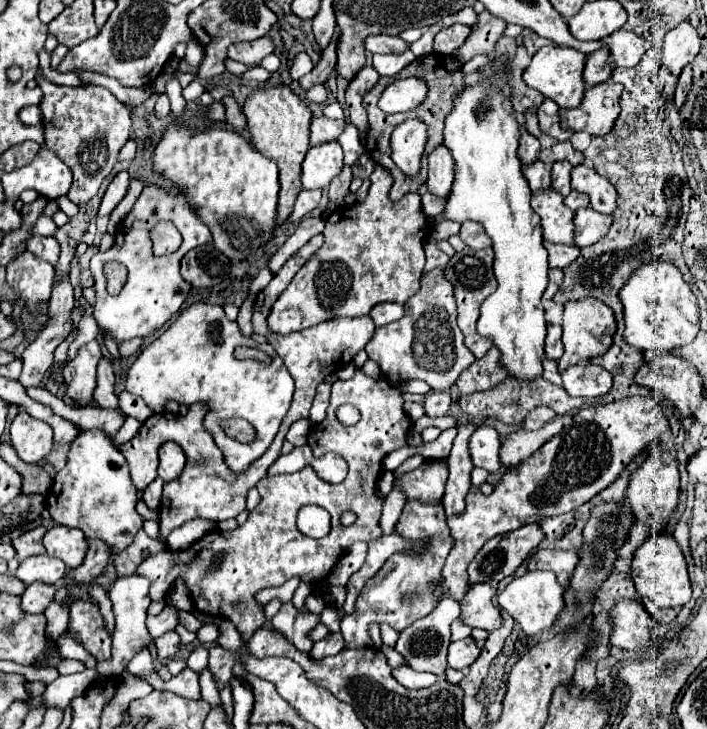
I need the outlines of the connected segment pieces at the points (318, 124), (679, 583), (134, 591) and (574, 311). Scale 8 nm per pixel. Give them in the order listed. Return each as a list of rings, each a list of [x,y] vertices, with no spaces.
[[[315,117],[311,121],[311,145],[321,145],[321,143],[329,143],[335,141],[341,131],[345,127],[345,121],[335,121],[335,119],[327,119],[327,117]]]
[[[651,533],[641,549],[635,551],[631,563],[631,575],[637,593],[655,601],[657,607],[681,607],[691,599],[691,583],[687,575],[687,563],[677,541],[669,533]]]
[[[131,575],[131,577],[119,577],[115,585],[109,591],[109,599],[113,603],[113,613],[115,613],[115,631],[113,631],[113,649],[111,649],[111,659],[99,661],[97,663],[97,673],[105,677],[117,677],[125,671],[125,665],[131,661],[133,655],[137,655],[141,649],[149,647],[151,635],[145,627],[145,617],[147,617],[147,607],[151,603],[149,599],[149,581],[141,575]]]
[[[593,297],[565,303],[565,315],[563,315],[563,347],[565,353],[557,361],[559,371],[563,373],[567,367],[577,365],[583,359],[593,359],[605,353],[613,341],[615,333],[615,317],[613,311],[607,305],[601,305],[601,301],[593,301]]]

